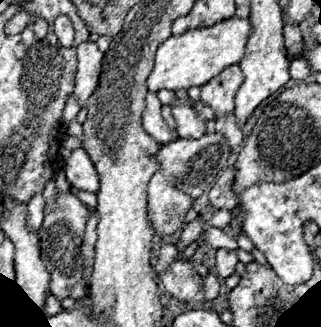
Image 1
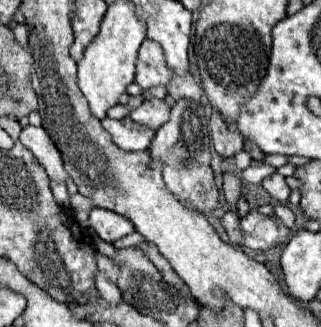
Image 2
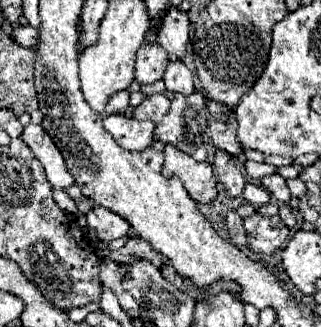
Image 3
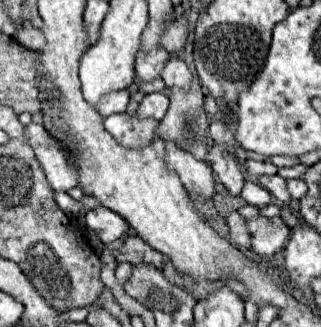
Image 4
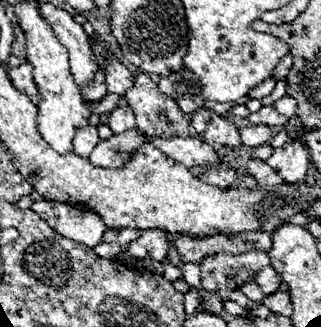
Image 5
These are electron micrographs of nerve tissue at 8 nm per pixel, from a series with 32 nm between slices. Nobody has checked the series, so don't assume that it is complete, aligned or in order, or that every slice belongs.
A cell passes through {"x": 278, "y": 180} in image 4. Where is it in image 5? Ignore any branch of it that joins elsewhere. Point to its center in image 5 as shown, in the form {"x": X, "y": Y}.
{"x": 268, "y": 115}

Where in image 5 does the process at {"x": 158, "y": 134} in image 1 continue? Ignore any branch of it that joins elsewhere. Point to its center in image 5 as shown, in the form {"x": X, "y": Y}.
{"x": 111, "y": 152}

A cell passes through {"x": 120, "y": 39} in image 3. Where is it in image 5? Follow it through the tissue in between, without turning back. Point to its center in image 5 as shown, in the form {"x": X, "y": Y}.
{"x": 63, "y": 110}

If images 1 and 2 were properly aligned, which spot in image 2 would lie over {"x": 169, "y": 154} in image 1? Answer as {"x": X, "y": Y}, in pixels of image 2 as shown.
{"x": 160, "y": 151}

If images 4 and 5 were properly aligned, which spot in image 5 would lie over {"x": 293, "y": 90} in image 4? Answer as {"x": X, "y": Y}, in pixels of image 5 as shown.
{"x": 227, "y": 27}

